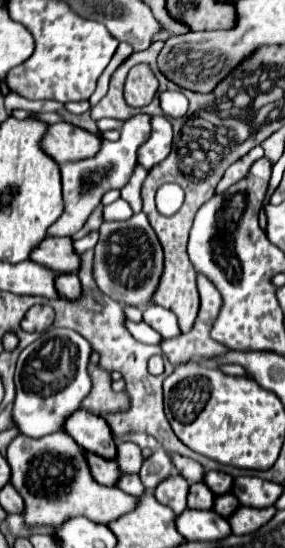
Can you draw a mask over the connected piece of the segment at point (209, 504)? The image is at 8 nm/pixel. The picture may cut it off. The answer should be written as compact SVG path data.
M192 484L190 486L190 500L188 508L194 510L212 510L214 508L214 494L206 484Z

